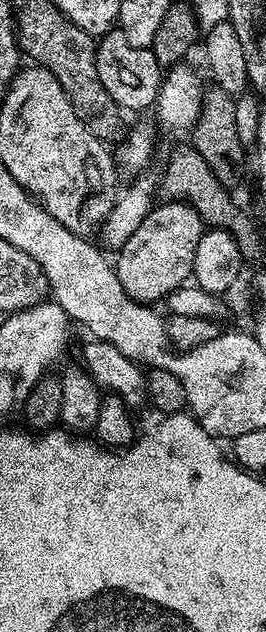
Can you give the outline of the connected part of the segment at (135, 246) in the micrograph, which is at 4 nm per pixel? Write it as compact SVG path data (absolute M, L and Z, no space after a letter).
M168 199L165 202L165 205L157 204L149 211L130 239L119 246L117 253L120 254L114 257L118 279L126 295L135 301L163 302L193 276L195 251L206 230L204 220L187 201Z

